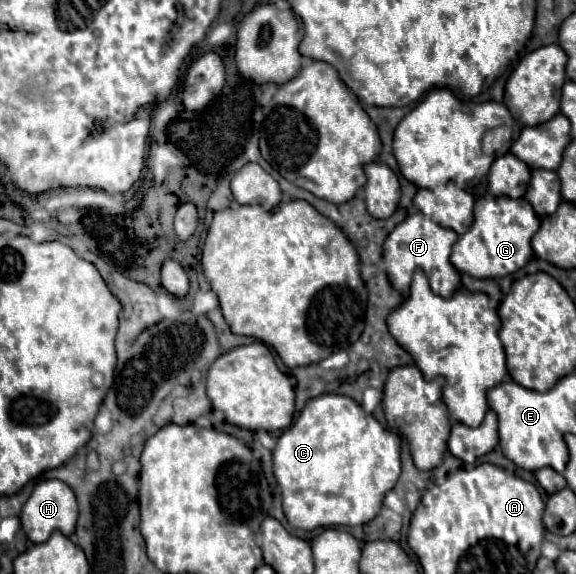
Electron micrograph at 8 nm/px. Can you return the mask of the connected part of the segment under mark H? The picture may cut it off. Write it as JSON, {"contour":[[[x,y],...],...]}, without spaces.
{"contour":[[[47,479],[37,483],[31,497],[25,501],[21,511],[21,525],[33,543],[43,543],[47,541],[47,537],[51,537],[53,531],[71,535],[77,525],[77,515],[79,515],[79,509],[77,509],[75,493],[71,491],[71,487],[59,479]]]}

